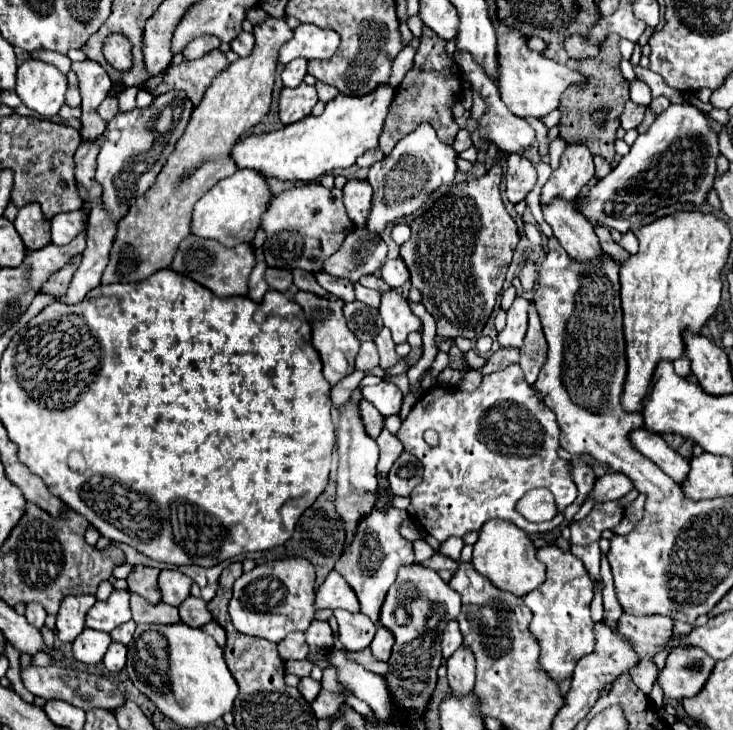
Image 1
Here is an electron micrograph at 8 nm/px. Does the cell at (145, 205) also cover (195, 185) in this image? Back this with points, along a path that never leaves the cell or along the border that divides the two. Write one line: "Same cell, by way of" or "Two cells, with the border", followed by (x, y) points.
Same cell, by way of (169, 191)

